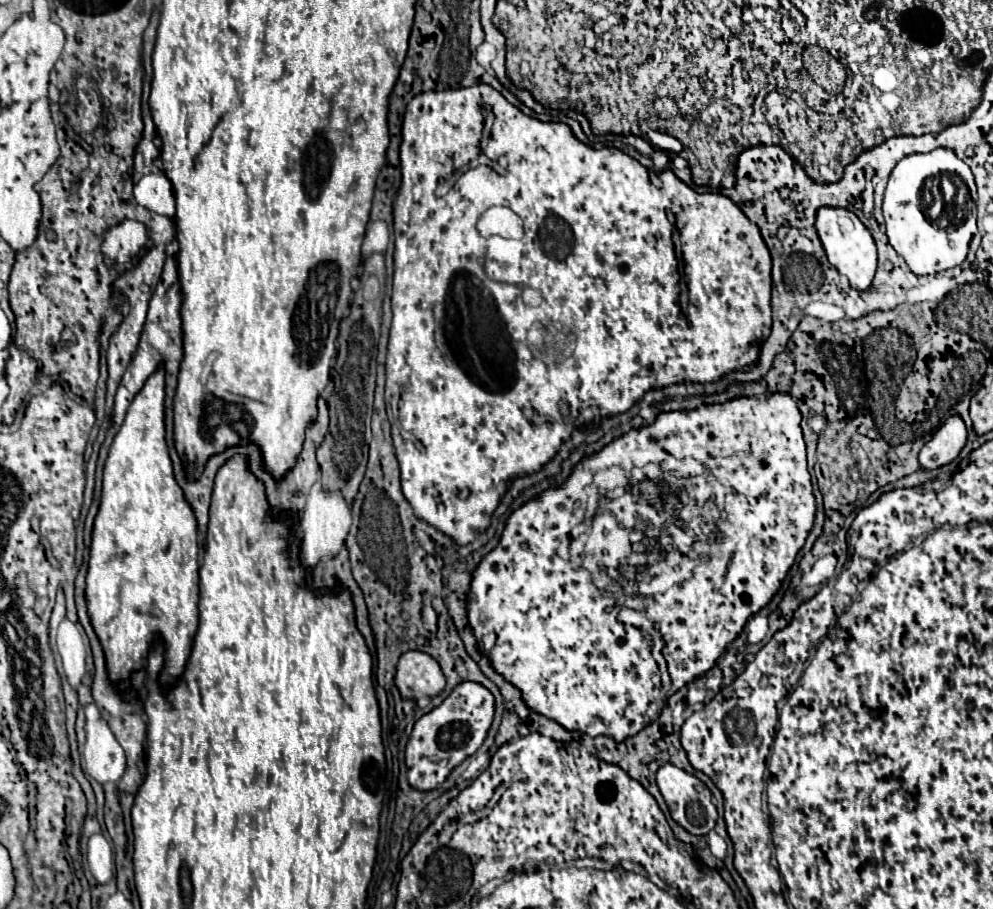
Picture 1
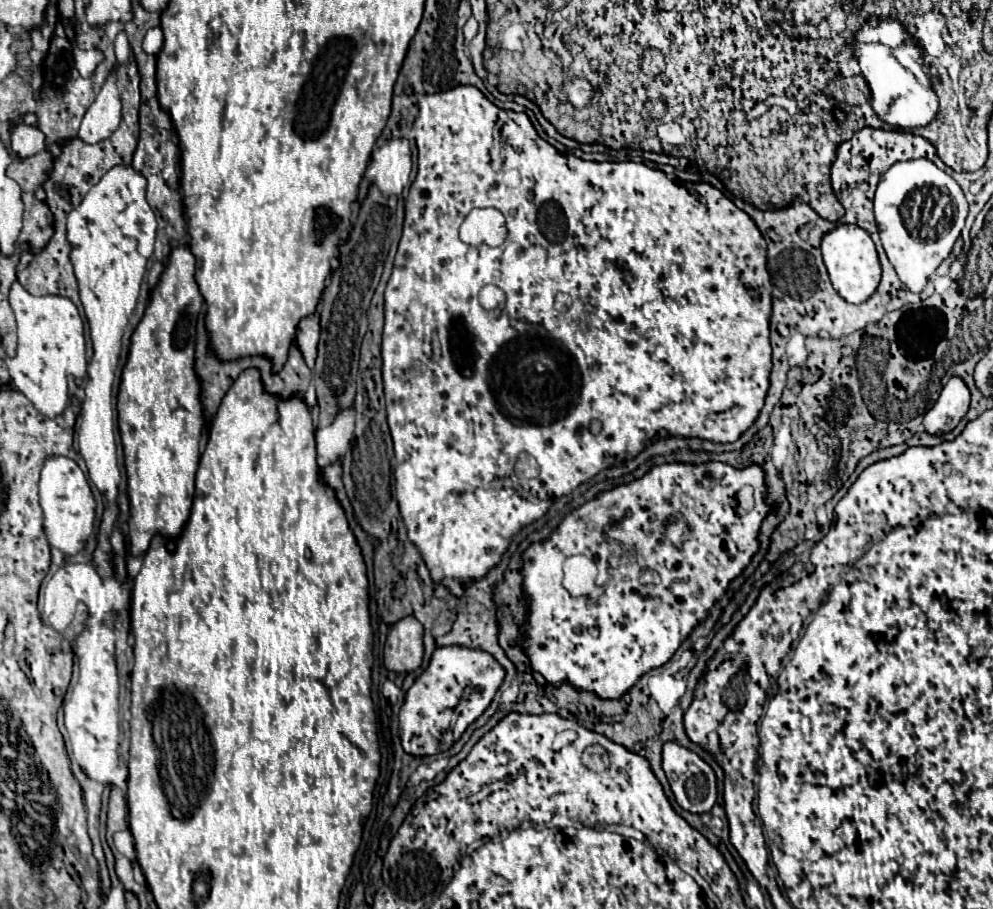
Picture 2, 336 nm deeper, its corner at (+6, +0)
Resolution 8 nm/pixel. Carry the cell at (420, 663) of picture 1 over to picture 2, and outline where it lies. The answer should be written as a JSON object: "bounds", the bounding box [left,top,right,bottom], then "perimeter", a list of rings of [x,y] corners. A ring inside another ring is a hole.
{"bounds":[383,616,423,672],"perimeter":[[[415,616],[395,622],[387,634],[383,664],[391,672],[409,672],[421,666],[423,658],[423,626]]]}

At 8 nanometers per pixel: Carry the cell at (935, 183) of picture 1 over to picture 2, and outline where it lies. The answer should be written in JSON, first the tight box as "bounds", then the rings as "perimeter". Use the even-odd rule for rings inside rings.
{"bounds":[875,160,967,292],"perimeter":[[[907,160],[893,164],[875,192],[875,220],[881,244],[899,280],[911,290],[921,292],[929,274],[951,254],[955,240],[967,218],[967,200],[959,184],[939,170],[931,160]]]}

